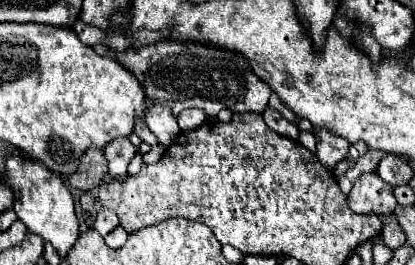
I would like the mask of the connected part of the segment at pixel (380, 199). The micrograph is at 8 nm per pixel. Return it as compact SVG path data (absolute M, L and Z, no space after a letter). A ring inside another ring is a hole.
M375 172L363 174L351 188L347 202L357 214L391 214L397 206L393 188Z

